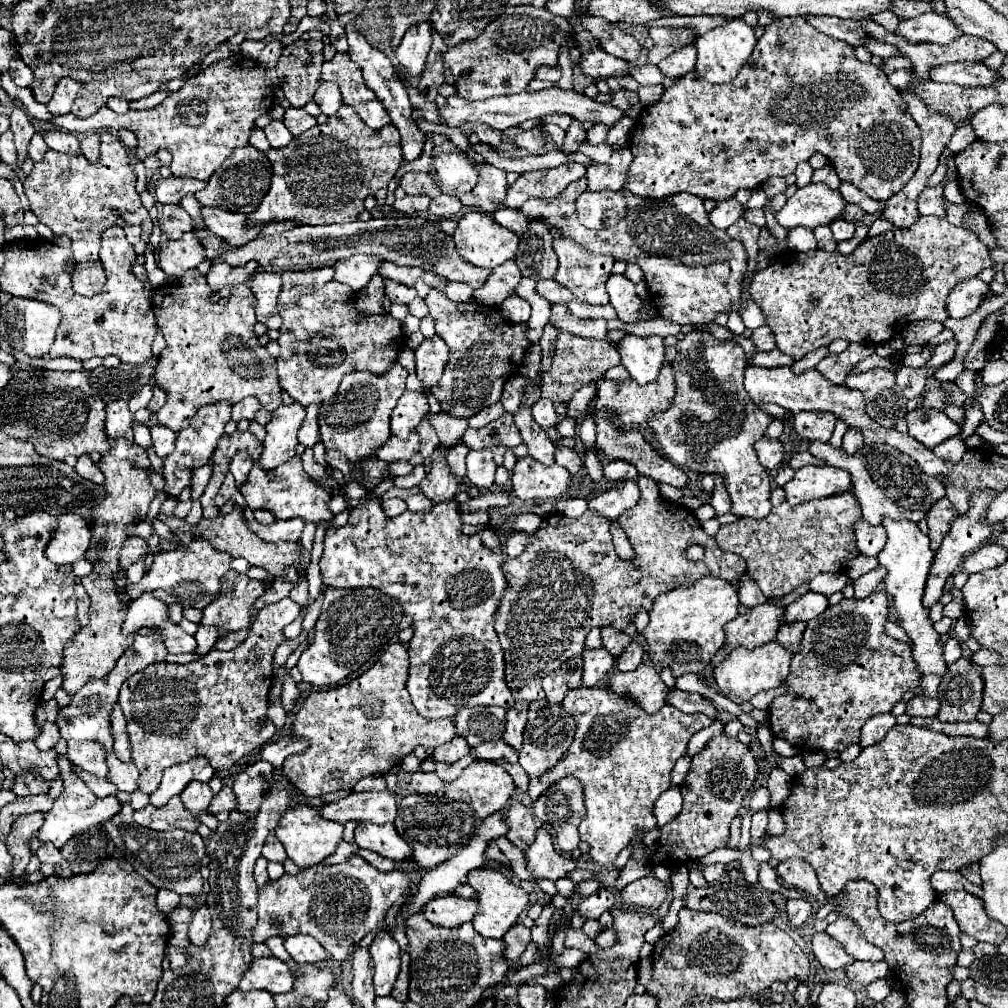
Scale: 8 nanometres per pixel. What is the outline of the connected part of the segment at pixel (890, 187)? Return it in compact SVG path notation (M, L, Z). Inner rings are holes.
M787 17L787 19L779 19L779 21L771 23L769 27L765 27L765 33L757 41L757 47L751 53L751 59L747 59L747 63L741 67L739 75L731 83L713 85L713 83L707 83L705 79L699 79L699 75L695 75L695 71L689 71L687 75L679 77L669 89L665 89L663 97L657 103L653 103L641 111L641 115L635 123L629 147L631 147L635 159L633 159L631 169L627 173L627 189L635 195L641 195L641 197L659 199L659 197L667 197L667 195L675 195L675 193L685 191L685 193L697 195L701 199L709 197L709 199L719 201L719 199L733 197L737 189L755 189L755 187L763 185L767 181L767 177L773 177L773 175L785 177L785 175L795 171L799 161L807 161L811 155L821 153L829 159L829 163L833 165L833 169L837 171L841 181L851 181L855 187L859 187L871 199L887 201L887 199L891 199L891 195L899 193L907 185L911 175L917 171L921 131L919 131L917 123L913 121L913 117L909 115L907 103L903 101L899 89L889 85L887 75L881 69L877 69L871 63L857 61L853 55L853 47L849 43L843 43L839 39L833 39L833 37L819 33L803 17Z

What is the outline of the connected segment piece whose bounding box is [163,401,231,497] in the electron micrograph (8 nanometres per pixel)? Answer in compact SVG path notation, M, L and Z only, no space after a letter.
M221 401L215 405L207 405L201 407L195 413L195 419L191 419L189 427L181 429L177 433L177 441L175 441L175 451L167 457L163 457L163 477L165 477L165 493L179 497L179 493L191 485L191 475L197 467L205 465L209 461L209 457L213 455L217 441L223 435L223 427L227 425L227 421L231 419L231 403Z

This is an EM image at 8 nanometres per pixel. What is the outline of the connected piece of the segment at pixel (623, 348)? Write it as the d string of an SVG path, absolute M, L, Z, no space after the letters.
M625 335L623 339L619 339L619 355L621 365L625 365L629 375L639 385L651 383L655 381L665 357L663 337Z

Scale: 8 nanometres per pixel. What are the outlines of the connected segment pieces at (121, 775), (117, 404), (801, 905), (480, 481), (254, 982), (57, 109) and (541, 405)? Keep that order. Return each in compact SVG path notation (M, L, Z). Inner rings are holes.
M113 753L107 755L107 763L109 763L109 781L115 783L119 791L125 791L125 793L137 791L139 771L133 763L121 763Z
M117 399L107 405L107 419L105 419L105 431L109 439L129 439L133 441L133 429L131 429L131 411L127 407L127 401Z
M789 899L787 901L787 915L789 915L791 923L797 925L797 927L801 927L801 923L807 921L813 913L815 913L815 909L808 901L799 901L799 899Z
M473 449L467 455L467 477L477 489L491 489L495 477L495 461L491 449Z
M277 957L255 959L251 971L247 971L239 983L239 989L253 991L265 989L269 993L287 993L291 991L297 975L289 969L289 965Z
M63 77L59 79L57 87L55 87L55 93L51 97L51 101L47 103L47 109L53 113L53 115L65 115L71 111L71 105L79 93L81 85L77 81L73 81L71 77Z
M539 399L533 407L533 419L543 427L553 427L557 423L557 413L555 413L555 407L553 407L553 401L551 399Z

